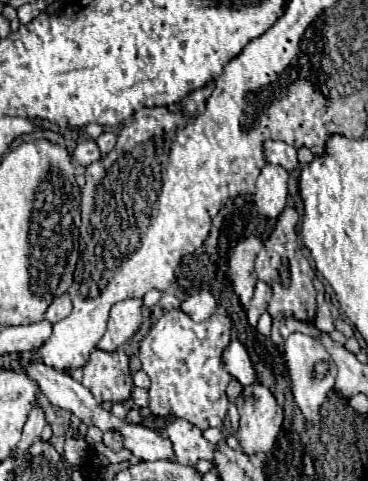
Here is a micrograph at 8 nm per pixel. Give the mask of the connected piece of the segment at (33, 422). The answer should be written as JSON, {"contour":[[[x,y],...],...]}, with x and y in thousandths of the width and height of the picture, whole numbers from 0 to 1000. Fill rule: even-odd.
{"contour":[[[90,836],[90,852],[68,877],[68,890],[63,890],[63,906],[46,923],[46,944],[63,948],[63,940],[73,940],[73,931],[101,915],[101,906],[111,906],[111,894],[122,886],[122,852],[106,836]]]}

